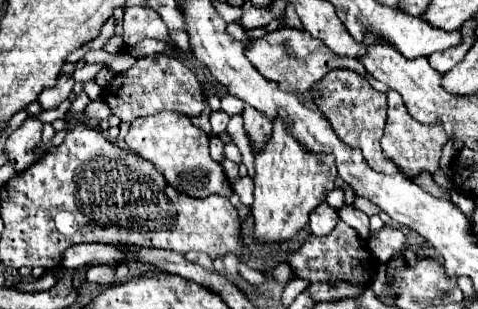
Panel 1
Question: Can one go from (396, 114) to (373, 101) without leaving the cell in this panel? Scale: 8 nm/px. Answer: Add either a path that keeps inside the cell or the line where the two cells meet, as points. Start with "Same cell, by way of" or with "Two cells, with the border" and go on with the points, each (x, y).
Two cells, with the border (386, 94), (388, 101), (387, 120), (380, 144), (385, 157), (397, 166), (398, 172)

